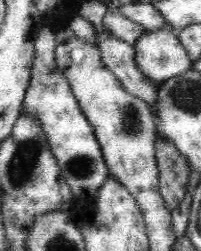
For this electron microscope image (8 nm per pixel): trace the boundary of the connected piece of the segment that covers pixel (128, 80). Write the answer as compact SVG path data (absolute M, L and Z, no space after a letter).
M96 32L96 44L102 56L103 65L121 81L124 89L143 99L149 105L158 101L159 84L144 76L136 60L134 46L109 33Z

